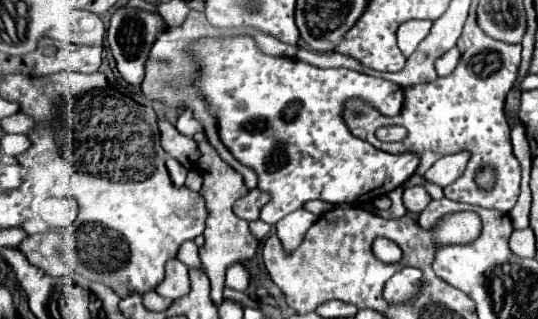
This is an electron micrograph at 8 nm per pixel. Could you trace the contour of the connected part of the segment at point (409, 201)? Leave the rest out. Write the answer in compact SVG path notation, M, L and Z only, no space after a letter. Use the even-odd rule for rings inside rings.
M414 186L414 188L404 190L402 200L404 200L404 206L408 212L420 214L426 208L426 204L430 202L430 196L426 194L426 190L422 186Z

